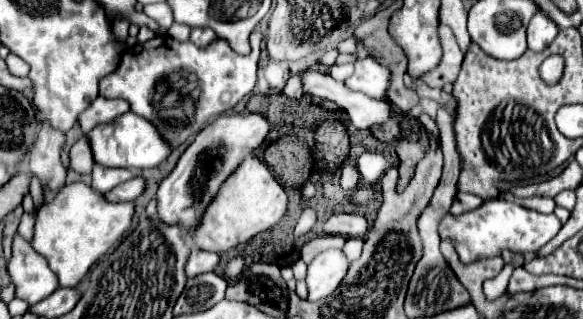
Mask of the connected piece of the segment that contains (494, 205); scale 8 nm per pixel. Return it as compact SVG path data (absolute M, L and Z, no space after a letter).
M490 199L484 201L482 207L462 213L458 217L448 215L440 223L440 235L442 239L452 239L456 243L456 251L460 255L462 263L472 263L482 257L494 257L500 255L502 249L528 253L538 251L542 245L546 245L558 231L562 223L554 213L544 215L536 213L532 209L524 209L516 203L508 203L504 199Z

